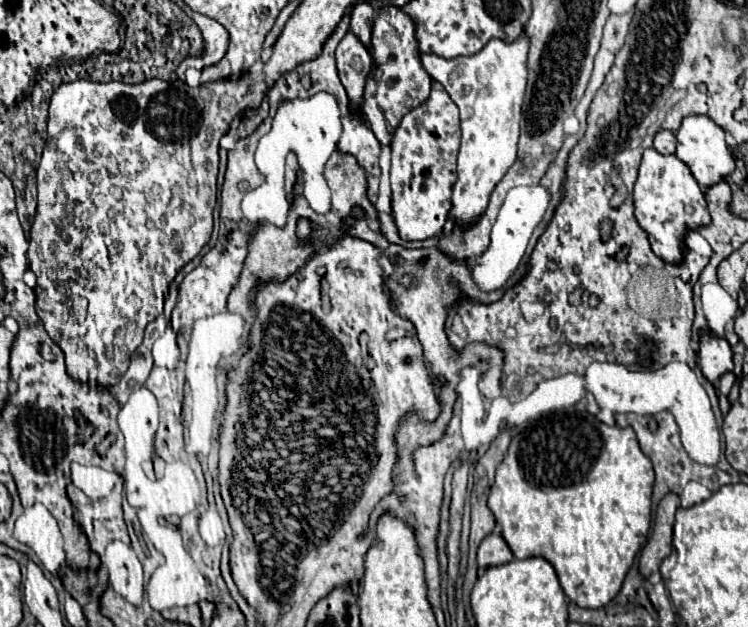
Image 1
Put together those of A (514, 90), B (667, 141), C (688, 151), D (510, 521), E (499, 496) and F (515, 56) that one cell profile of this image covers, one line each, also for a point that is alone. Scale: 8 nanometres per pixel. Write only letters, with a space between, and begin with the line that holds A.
A F
B
C
D E

